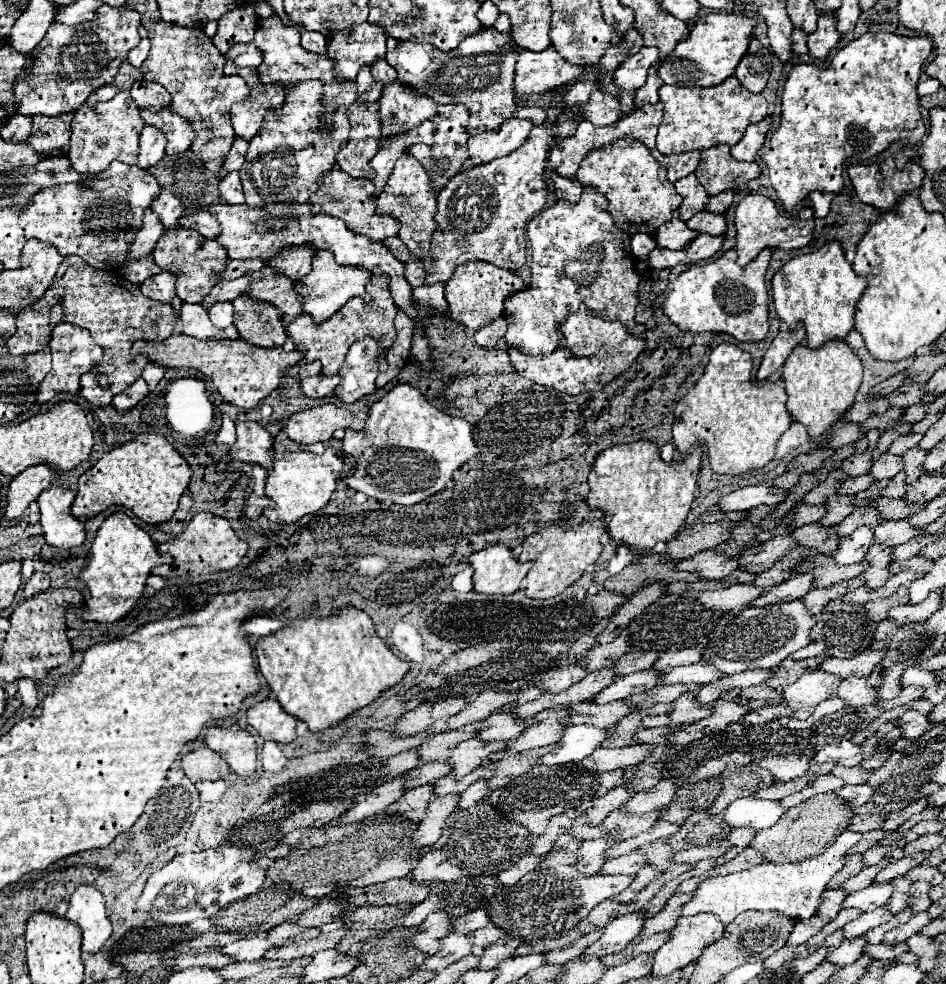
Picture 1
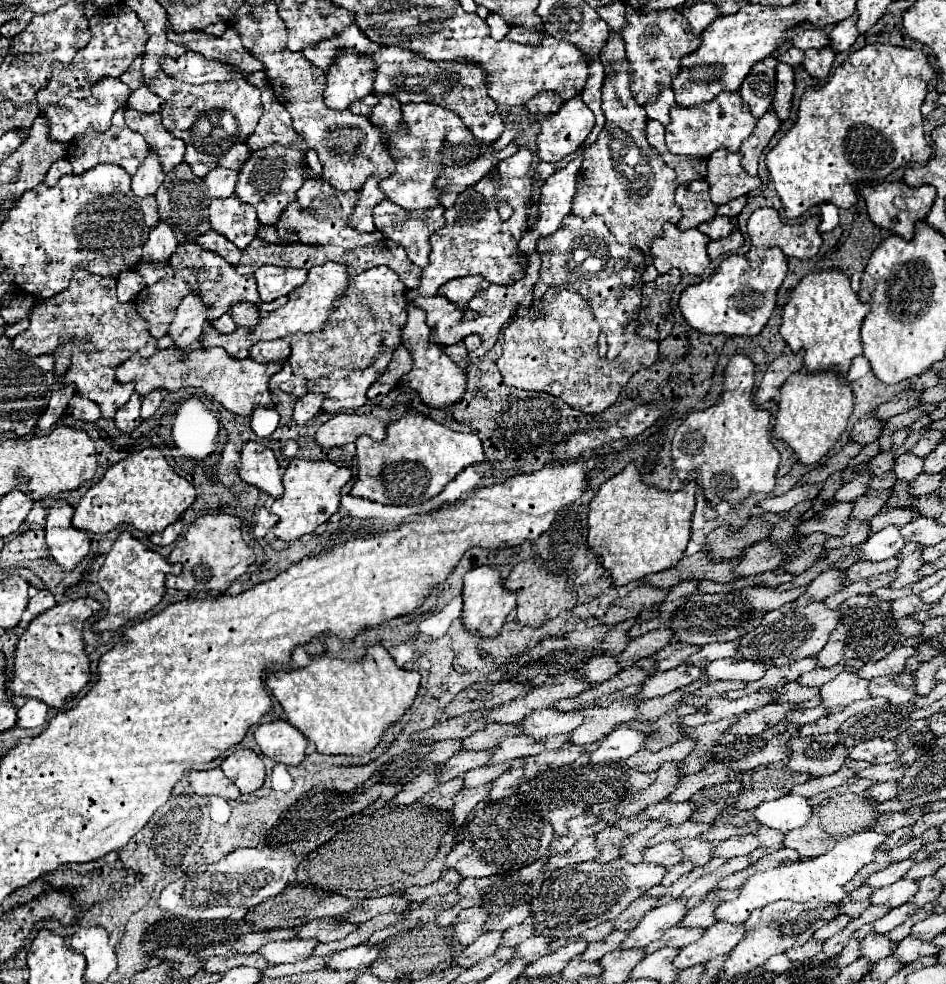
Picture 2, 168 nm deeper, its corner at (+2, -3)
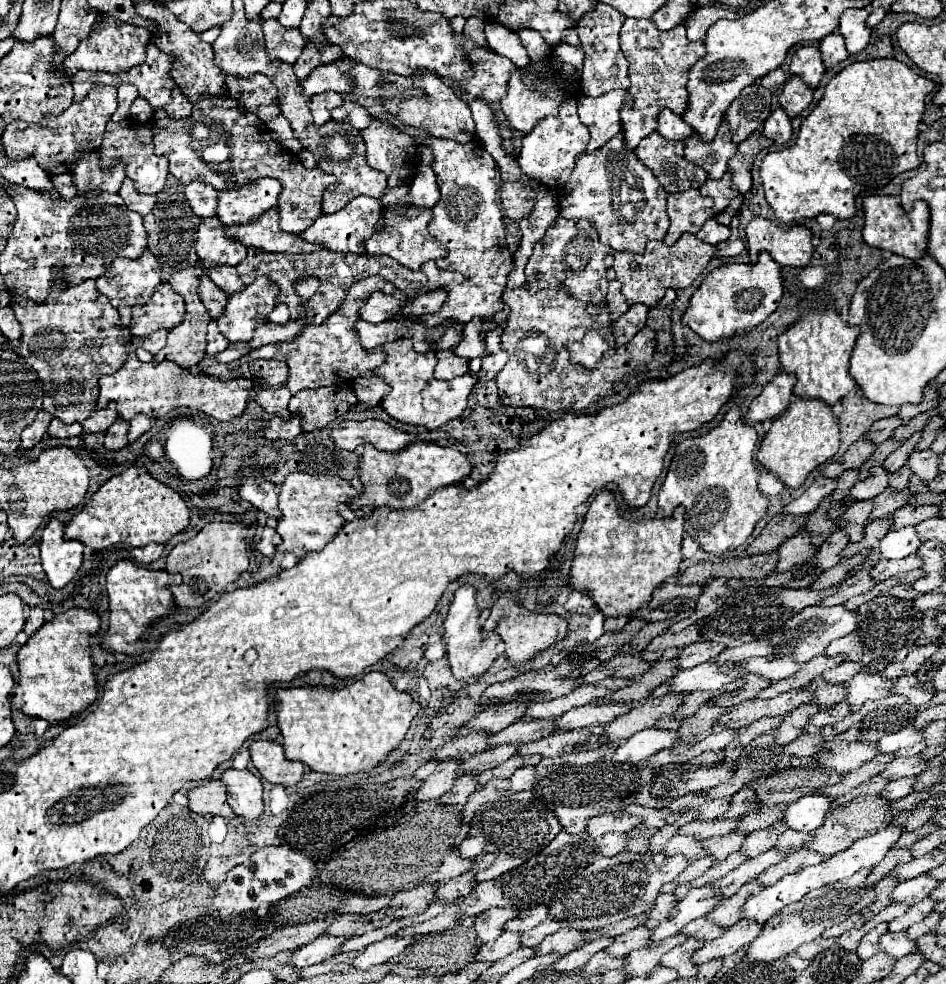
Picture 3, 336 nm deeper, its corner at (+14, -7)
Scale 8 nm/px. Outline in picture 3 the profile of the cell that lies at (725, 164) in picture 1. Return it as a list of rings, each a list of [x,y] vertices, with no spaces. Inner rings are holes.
[[[730,171],[720,179],[720,181],[714,181],[714,179],[708,179],[702,187],[700,187],[700,193],[704,197],[712,197],[714,199],[714,213],[722,213],[730,201],[738,195],[736,189],[732,189],[732,183],[730,183]]]

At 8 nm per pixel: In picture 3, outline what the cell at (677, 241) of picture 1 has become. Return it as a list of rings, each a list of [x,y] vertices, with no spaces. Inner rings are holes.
[[[682,235],[672,247],[666,247],[662,241],[650,241],[644,253],[616,253],[612,269],[616,271],[616,279],[622,283],[622,293],[626,295],[628,305],[644,303],[648,307],[656,307],[666,289],[690,287],[716,251],[716,245],[706,245],[696,239],[696,235]],[[632,263],[638,263],[638,269],[632,269]]]

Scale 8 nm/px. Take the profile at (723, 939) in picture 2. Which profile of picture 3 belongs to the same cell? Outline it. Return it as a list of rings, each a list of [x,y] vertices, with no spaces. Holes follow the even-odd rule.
[[[742,919],[740,923],[732,925],[722,937],[718,937],[718,939],[706,943],[706,947],[698,949],[694,953],[694,961],[696,963],[708,963],[712,959],[736,953],[738,949],[750,945],[760,933],[762,933],[760,923],[754,923],[752,919]]]

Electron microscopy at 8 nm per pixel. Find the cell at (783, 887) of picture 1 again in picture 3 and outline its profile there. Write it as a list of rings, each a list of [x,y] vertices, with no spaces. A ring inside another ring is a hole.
[[[890,825],[866,839],[858,839],[850,849],[842,851],[842,853],[836,853],[832,855],[830,859],[826,859],[824,863],[818,863],[818,865],[812,865],[812,867],[806,867],[798,873],[792,873],[792,875],[786,875],[782,881],[778,881],[776,885],[772,887],[766,887],[764,891],[760,891],[758,895],[752,895],[746,905],[744,905],[744,911],[746,911],[746,919],[756,919],[758,923],[766,923],[768,919],[772,919],[778,911],[782,911],[786,905],[790,903],[796,903],[798,899],[802,899],[806,893],[810,893],[812,889],[818,889],[818,887],[824,887],[828,883],[834,883],[834,881],[840,881],[840,879],[846,879],[846,877],[852,877],[856,871],[860,871],[862,867],[868,867],[872,869],[876,863],[880,863],[884,859],[884,855],[888,853],[888,849],[900,839],[900,835],[904,833],[902,825]]]

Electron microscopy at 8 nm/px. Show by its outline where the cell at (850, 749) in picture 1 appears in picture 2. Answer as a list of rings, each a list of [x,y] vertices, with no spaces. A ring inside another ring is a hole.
[[[870,739],[864,743],[858,743],[856,747],[850,749],[848,759],[850,761],[866,761],[870,765],[882,765],[882,763],[892,763],[898,757],[894,751],[894,741],[884,741],[884,739]]]

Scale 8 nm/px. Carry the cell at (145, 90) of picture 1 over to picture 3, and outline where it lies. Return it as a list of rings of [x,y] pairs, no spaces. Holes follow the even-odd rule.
[[[136,99],[134,105],[132,105],[132,115],[134,115],[140,123],[146,123],[146,121],[150,119],[152,111],[154,111],[154,109],[152,109],[150,103],[146,103],[144,99]]]

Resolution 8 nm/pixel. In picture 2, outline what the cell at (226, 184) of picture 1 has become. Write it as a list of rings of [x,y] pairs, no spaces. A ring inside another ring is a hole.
[[[230,195],[226,199],[212,199],[210,225],[238,249],[246,249],[256,235],[258,217],[254,207],[242,203],[236,195]]]

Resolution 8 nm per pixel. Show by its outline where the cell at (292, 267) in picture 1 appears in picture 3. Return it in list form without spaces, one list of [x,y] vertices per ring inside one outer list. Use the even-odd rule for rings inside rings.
[[[258,277],[244,291],[230,295],[222,317],[216,321],[220,333],[230,341],[250,341],[254,331],[266,323],[274,309],[278,287],[266,277]]]

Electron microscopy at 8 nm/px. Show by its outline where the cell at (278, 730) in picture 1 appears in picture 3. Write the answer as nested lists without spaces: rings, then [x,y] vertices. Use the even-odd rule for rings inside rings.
[[[254,741],[250,745],[250,755],[256,769],[268,783],[292,787],[304,777],[304,763],[288,761],[282,745],[274,741]]]

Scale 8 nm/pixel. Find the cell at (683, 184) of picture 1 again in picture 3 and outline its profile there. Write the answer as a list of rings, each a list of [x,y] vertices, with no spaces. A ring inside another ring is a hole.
[[[698,189],[668,195],[666,211],[670,217],[670,229],[664,237],[664,243],[670,247],[682,233],[698,233],[700,227],[714,217],[712,207],[714,201],[710,197],[702,197]]]

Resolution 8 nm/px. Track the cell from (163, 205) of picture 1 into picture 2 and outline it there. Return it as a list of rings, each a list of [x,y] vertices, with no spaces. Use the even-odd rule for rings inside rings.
[[[160,221],[156,227],[150,229],[150,237],[144,245],[144,261],[154,261],[154,263],[168,263],[170,255],[178,247],[178,239],[172,231],[172,227],[166,221]]]

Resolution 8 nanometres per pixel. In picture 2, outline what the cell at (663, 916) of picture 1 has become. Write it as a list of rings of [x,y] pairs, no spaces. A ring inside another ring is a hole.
[[[714,891],[710,895],[706,895],[696,907],[692,907],[684,917],[682,921],[678,923],[678,927],[710,927],[712,923],[716,923],[714,919],[714,909],[716,909],[716,903],[722,903],[726,899],[732,899],[734,897],[734,891]]]

